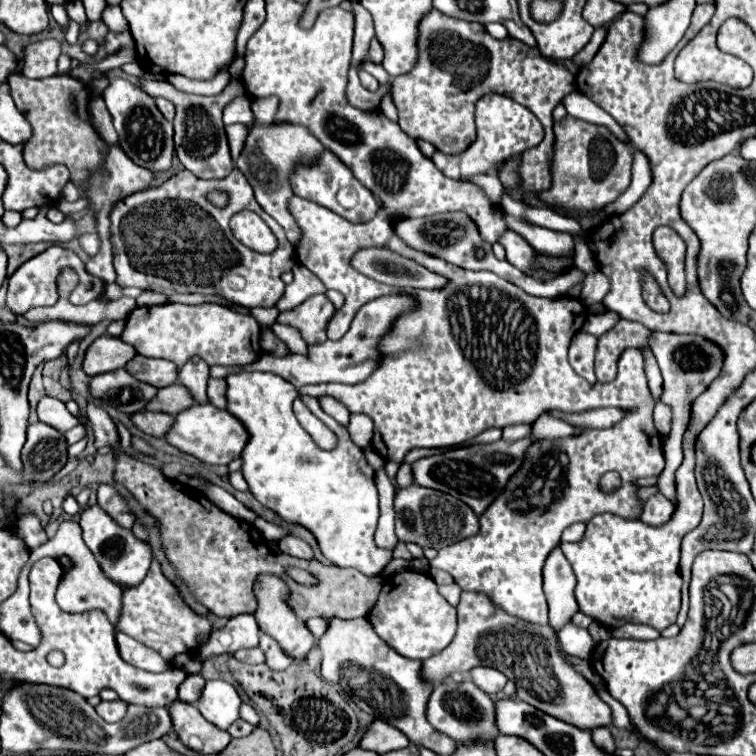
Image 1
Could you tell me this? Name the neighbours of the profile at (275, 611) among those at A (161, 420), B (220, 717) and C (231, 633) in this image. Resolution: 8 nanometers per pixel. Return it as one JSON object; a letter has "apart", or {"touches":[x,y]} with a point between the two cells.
{"A":"apart","B":"apart","C":{"touches":[257,623]}}

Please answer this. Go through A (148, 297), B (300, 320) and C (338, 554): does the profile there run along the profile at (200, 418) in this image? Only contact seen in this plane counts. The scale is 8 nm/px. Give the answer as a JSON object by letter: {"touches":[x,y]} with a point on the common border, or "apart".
{"A":"apart","B":"apart","C":{"touches":[243,428]}}

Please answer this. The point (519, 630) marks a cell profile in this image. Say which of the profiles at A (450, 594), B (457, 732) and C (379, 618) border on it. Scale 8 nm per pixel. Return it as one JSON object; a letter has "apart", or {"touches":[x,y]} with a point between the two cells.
{"A":{"touches":[458,599]},"B":{"touches":[441,683]},"C":{"touches":[451,639]}}

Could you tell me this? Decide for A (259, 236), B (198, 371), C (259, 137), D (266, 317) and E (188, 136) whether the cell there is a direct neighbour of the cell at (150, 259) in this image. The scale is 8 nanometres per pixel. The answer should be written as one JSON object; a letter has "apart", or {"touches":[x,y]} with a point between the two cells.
{"A":{"touches":[263,221]},"B":"apart","C":{"touches":[262,208]},"D":{"touches":[262,307]},"E":{"touches":[210,178]}}

